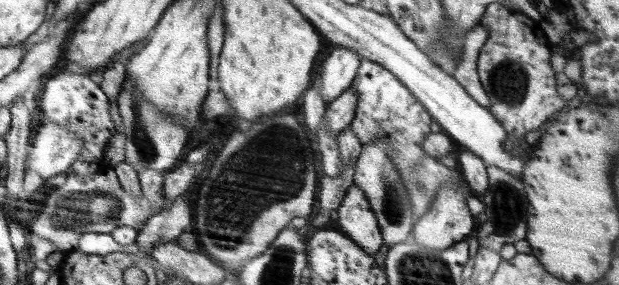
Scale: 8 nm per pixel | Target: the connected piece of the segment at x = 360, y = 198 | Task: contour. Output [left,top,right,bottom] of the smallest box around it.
[336,184,383,254]

